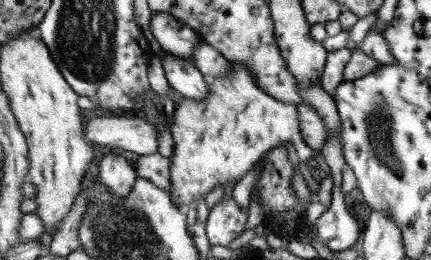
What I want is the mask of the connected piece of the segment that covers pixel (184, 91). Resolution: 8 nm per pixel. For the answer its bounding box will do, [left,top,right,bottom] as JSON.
[159,49,210,100]

